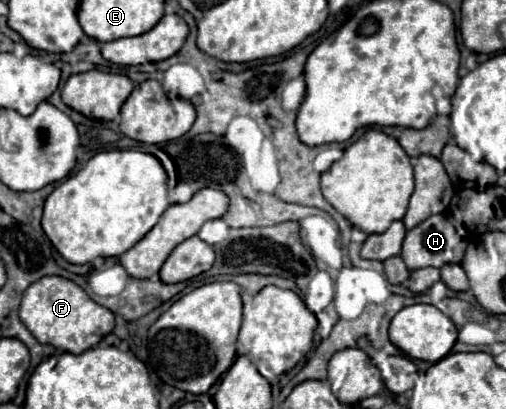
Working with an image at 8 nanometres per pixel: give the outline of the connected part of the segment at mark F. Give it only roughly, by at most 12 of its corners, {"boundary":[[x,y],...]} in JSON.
{"boundary":[[73,281],[29,285],[19,317],[39,343],[81,353],[115,315]]}

